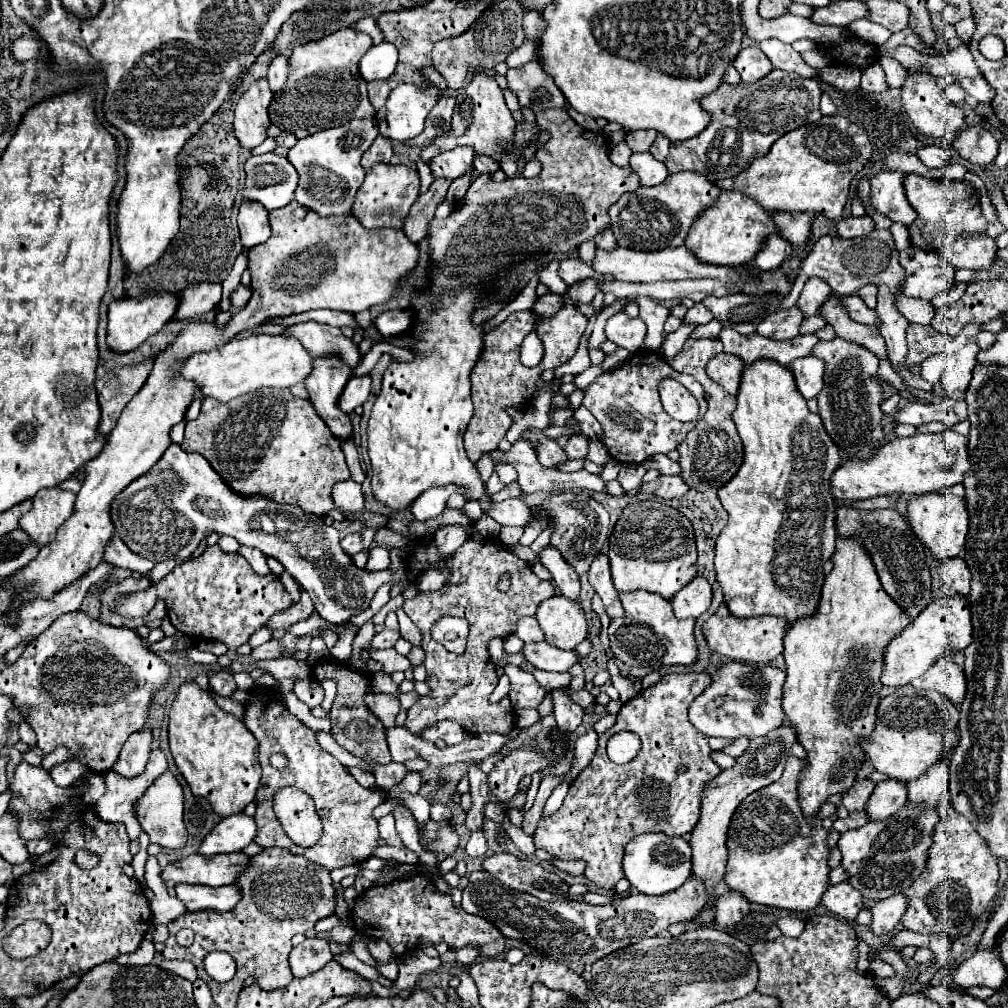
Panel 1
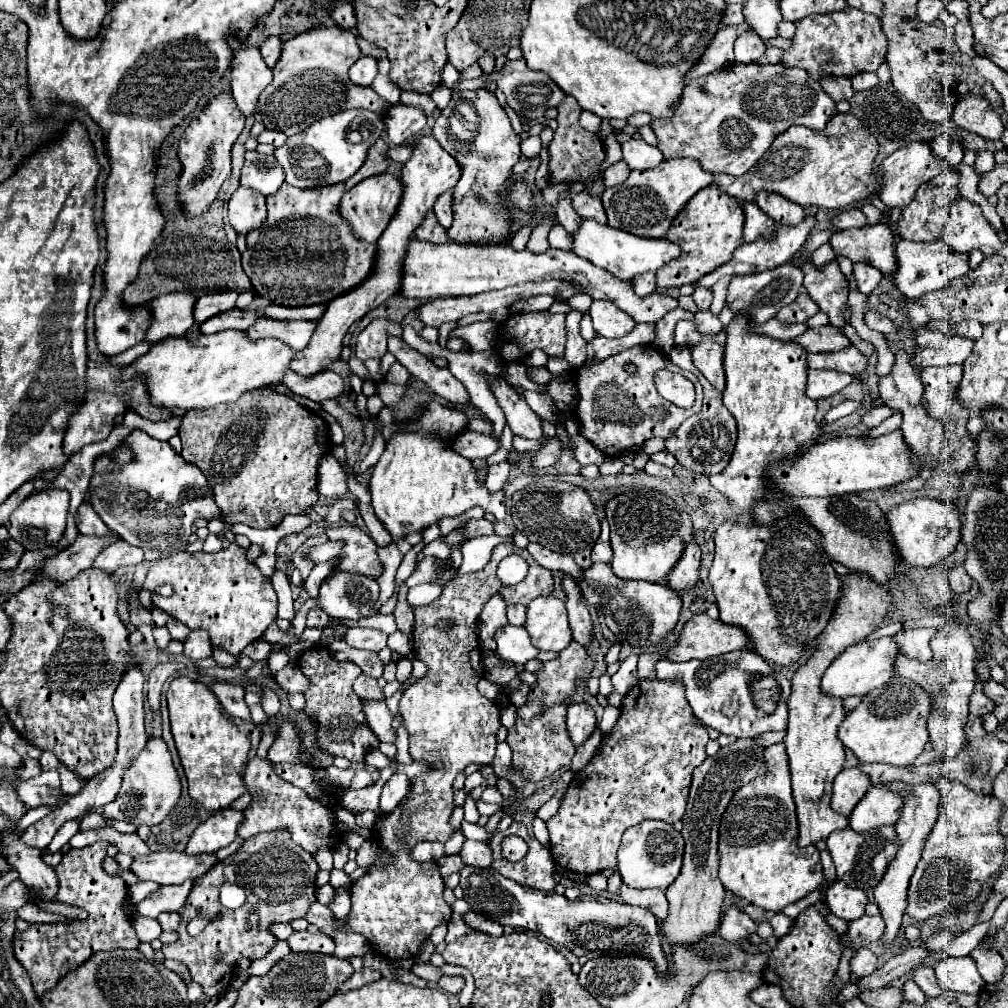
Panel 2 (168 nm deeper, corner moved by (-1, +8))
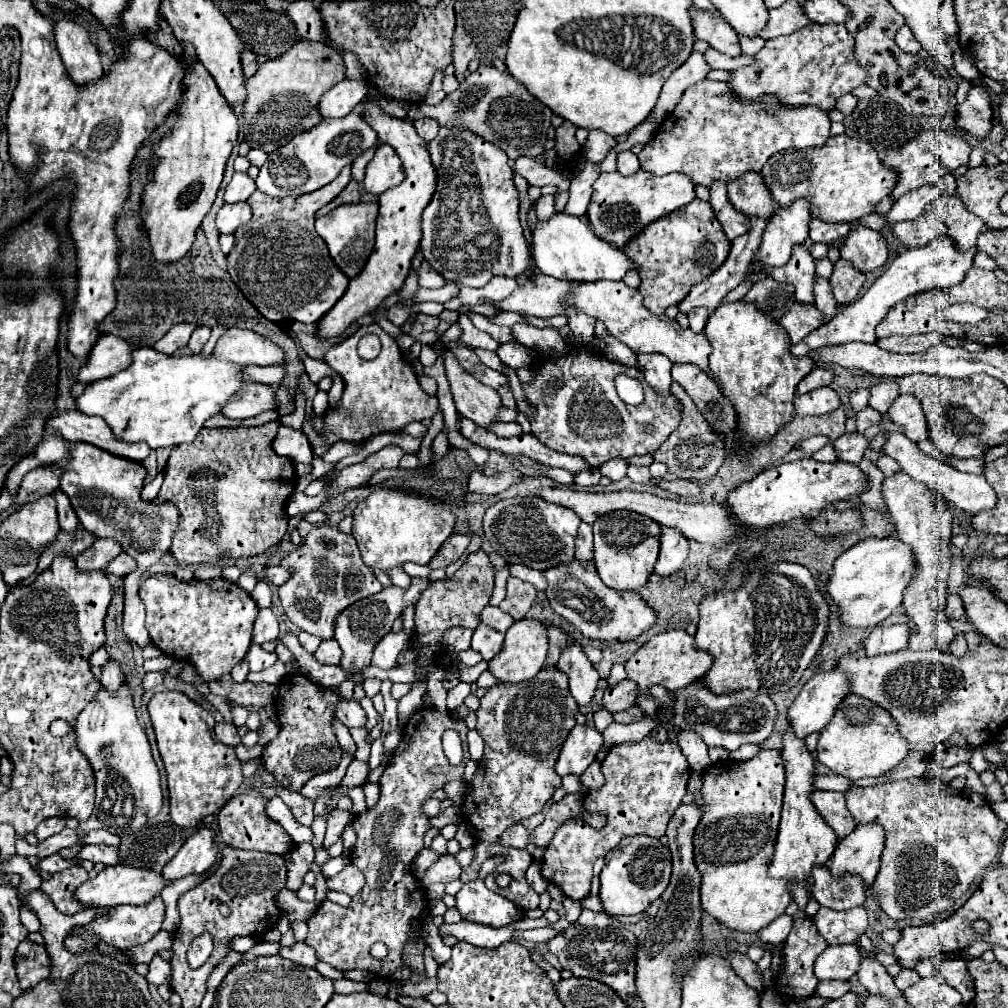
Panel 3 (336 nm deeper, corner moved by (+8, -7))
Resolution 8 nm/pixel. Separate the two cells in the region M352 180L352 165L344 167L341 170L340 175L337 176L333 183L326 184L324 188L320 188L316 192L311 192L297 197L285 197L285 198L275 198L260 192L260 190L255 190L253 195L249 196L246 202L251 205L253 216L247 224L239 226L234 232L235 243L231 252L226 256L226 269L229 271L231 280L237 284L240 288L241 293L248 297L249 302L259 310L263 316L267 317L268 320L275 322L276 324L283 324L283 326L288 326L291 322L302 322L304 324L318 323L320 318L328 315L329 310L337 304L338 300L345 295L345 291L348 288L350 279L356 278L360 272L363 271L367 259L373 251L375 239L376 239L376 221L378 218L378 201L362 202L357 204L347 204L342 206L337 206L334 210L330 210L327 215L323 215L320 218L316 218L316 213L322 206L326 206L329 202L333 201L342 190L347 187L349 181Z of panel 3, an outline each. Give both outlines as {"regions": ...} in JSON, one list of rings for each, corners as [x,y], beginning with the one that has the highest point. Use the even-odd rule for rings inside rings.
{"regions":[[[[352,165],[344,167],[333,183],[326,184],[316,192],[297,197],[275,198],[255,190],[247,199],[253,216],[247,224],[235,230],[235,243],[226,256],[226,269],[241,293],[246,295],[249,302],[268,320],[283,326],[295,321],[304,324],[318,323],[320,318],[328,315],[329,310],[345,295],[350,278],[345,277],[345,273],[341,272],[331,259],[325,241],[317,234],[314,223],[319,209],[333,201],[347,187],[350,180]]],[[[360,201],[357,204],[337,206],[334,210],[330,210],[327,215],[315,220],[314,227],[317,234],[325,241],[331,259],[347,278],[356,278],[363,271],[367,259],[373,251],[378,209],[378,201]]]]}

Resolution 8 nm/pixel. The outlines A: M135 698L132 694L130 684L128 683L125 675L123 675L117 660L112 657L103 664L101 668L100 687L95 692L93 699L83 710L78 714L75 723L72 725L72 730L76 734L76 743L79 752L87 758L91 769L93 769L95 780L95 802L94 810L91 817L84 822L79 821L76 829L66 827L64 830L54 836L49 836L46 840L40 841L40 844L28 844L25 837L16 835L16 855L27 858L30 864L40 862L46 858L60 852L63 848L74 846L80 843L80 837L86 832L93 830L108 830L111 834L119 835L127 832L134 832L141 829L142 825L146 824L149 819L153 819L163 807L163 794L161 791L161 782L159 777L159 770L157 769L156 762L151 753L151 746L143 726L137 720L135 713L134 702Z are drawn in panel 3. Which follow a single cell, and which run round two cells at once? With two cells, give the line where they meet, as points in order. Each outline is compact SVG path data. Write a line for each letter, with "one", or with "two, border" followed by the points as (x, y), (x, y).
A: two, border (125, 678), (114, 690), (109, 690), (100, 685)

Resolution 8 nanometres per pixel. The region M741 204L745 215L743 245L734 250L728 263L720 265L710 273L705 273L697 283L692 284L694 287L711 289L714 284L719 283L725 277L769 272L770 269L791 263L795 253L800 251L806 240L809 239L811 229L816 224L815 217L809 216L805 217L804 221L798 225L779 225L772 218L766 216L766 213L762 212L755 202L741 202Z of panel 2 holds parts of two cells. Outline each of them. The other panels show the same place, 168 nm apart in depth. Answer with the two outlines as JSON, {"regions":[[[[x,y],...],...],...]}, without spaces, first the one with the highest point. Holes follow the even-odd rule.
{"regions":[[[[741,202],[745,215],[743,242],[753,243],[758,238],[771,240],[775,236],[776,222],[766,216],[755,202]]],[[[814,216],[805,217],[804,221],[798,223],[798,225],[776,224],[775,236],[771,240],[766,241],[765,238],[758,238],[753,243],[743,242],[743,245],[734,250],[734,254],[728,263],[720,265],[720,267],[710,271],[710,273],[705,273],[697,283],[692,285],[694,287],[711,289],[714,284],[719,283],[725,277],[753,275],[755,273],[763,273],[764,271],[769,272],[770,269],[776,269],[781,265],[791,263],[795,253],[800,251],[806,240],[809,239],[814,224],[816,224]]]]}

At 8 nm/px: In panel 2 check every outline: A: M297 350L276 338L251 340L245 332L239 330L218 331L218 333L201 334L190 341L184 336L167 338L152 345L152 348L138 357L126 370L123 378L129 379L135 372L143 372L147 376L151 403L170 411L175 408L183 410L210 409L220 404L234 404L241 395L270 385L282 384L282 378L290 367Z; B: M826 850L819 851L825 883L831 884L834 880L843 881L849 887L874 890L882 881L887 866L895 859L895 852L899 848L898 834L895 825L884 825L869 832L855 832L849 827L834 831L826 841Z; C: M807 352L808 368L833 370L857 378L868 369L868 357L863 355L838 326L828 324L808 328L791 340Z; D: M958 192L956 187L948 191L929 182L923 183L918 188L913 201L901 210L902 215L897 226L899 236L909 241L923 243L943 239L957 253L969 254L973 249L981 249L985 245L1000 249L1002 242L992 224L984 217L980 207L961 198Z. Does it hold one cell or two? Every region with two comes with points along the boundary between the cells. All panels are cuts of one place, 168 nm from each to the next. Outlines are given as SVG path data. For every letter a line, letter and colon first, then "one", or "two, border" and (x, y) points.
A: one
B: two, border (826, 849), (833, 861), (837, 879)
C: two, border (851, 344), (838, 350), (807, 352)
D: two, border (961, 198), (954, 200), (949, 205), (948, 219), (939, 238)

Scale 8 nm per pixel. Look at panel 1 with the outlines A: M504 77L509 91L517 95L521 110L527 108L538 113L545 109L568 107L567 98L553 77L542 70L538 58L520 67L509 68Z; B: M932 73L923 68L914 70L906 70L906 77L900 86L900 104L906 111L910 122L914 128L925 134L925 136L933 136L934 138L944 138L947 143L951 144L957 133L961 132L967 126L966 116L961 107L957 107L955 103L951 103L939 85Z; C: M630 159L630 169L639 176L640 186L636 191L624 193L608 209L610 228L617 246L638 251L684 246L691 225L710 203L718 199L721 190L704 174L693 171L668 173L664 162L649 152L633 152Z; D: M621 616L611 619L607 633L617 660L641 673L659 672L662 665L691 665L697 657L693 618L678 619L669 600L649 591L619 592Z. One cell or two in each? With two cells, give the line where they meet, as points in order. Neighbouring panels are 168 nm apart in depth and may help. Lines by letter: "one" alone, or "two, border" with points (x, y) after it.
A: one
B: one
C: two, border (670, 174), (657, 184), (640, 186)
D: one

